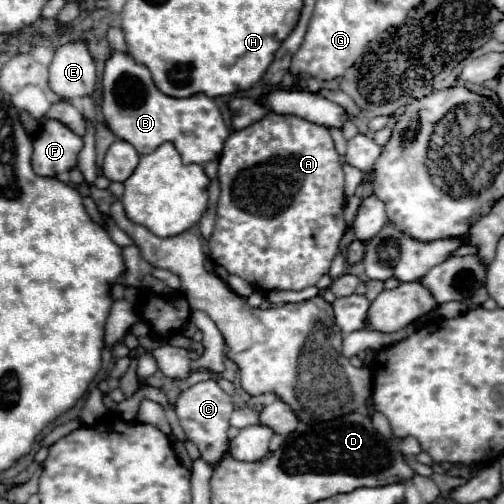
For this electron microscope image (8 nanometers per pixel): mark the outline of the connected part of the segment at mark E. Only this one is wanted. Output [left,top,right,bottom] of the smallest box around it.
[50,42,96,100]

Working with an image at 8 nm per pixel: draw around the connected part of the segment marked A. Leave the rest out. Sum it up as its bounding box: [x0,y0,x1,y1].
[208,112,346,292]

